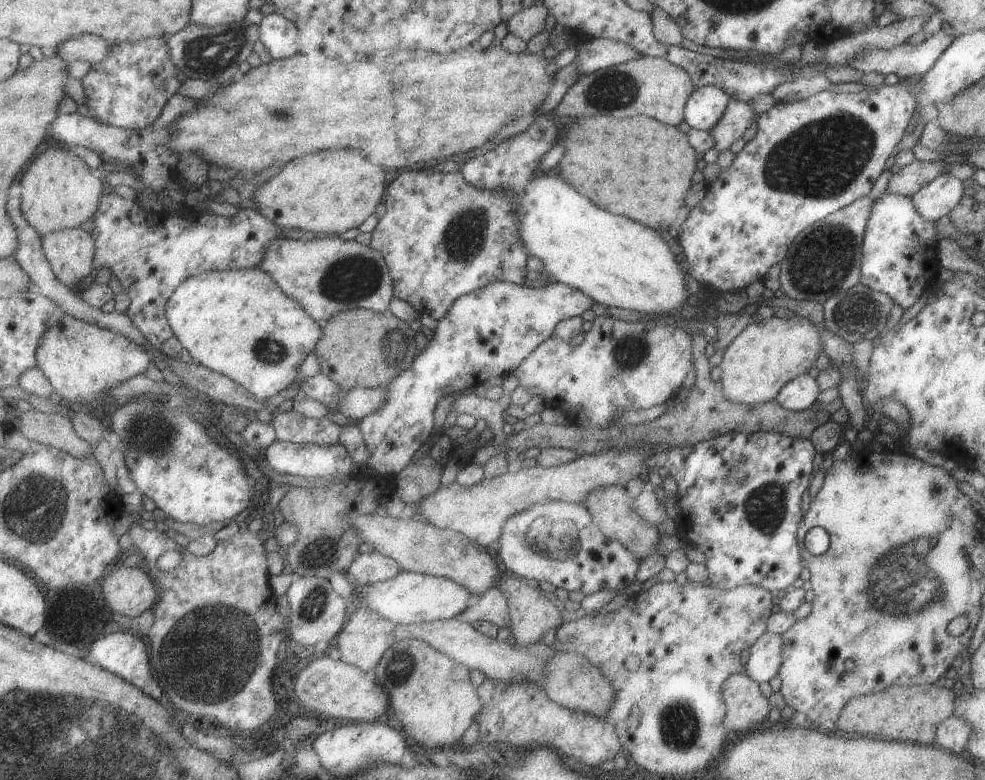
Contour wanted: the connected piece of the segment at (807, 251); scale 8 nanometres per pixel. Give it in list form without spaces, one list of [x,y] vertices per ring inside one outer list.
[[[865,196],[851,202],[848,206],[825,216],[822,220],[803,228],[793,238],[786,249],[785,256],[779,262],[781,267],[779,274],[780,289],[784,296],[795,301],[817,302],[823,305],[825,300],[837,294],[845,292],[854,285],[860,283],[860,265],[862,260],[861,246],[864,229],[869,217],[869,212],[874,200]]]

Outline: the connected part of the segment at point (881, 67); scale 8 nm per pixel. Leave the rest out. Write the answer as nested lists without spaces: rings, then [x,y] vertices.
[[[940,29],[917,45],[902,43],[888,50],[858,53],[849,66],[860,73],[876,72],[883,76],[893,73],[899,80],[919,77],[929,71],[951,42],[952,37]]]

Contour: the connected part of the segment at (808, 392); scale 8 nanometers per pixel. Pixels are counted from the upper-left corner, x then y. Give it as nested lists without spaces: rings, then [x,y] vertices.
[[[807,373],[787,382],[774,399],[785,411],[796,414],[810,408],[820,393],[816,381]]]

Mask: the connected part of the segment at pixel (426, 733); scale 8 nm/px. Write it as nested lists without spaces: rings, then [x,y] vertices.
[[[406,636],[401,641],[395,642],[381,659],[377,674],[379,674],[381,686],[389,692],[393,710],[403,718],[401,722],[405,730],[427,748],[435,750],[435,748],[453,746],[455,742],[459,742],[469,730],[469,726],[478,720],[478,715],[482,711],[483,700],[478,692],[478,686],[471,680],[471,670],[456,662],[451,656],[435,650],[425,640]]]

